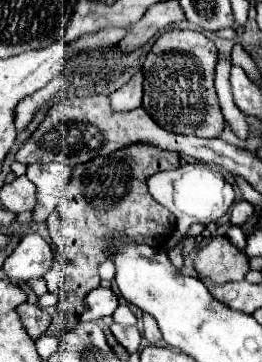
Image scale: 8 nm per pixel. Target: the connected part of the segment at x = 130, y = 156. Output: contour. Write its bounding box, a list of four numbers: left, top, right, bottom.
[49,144,177,314]

